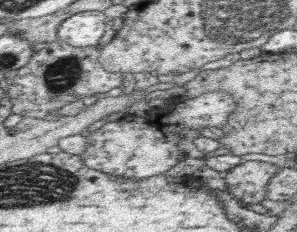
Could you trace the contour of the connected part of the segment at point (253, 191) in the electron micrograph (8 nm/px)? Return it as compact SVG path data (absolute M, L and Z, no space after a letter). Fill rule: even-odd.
M244 161L233 170L223 173L223 177L242 203L260 204L266 199L267 185L280 167L276 164L262 161Z

